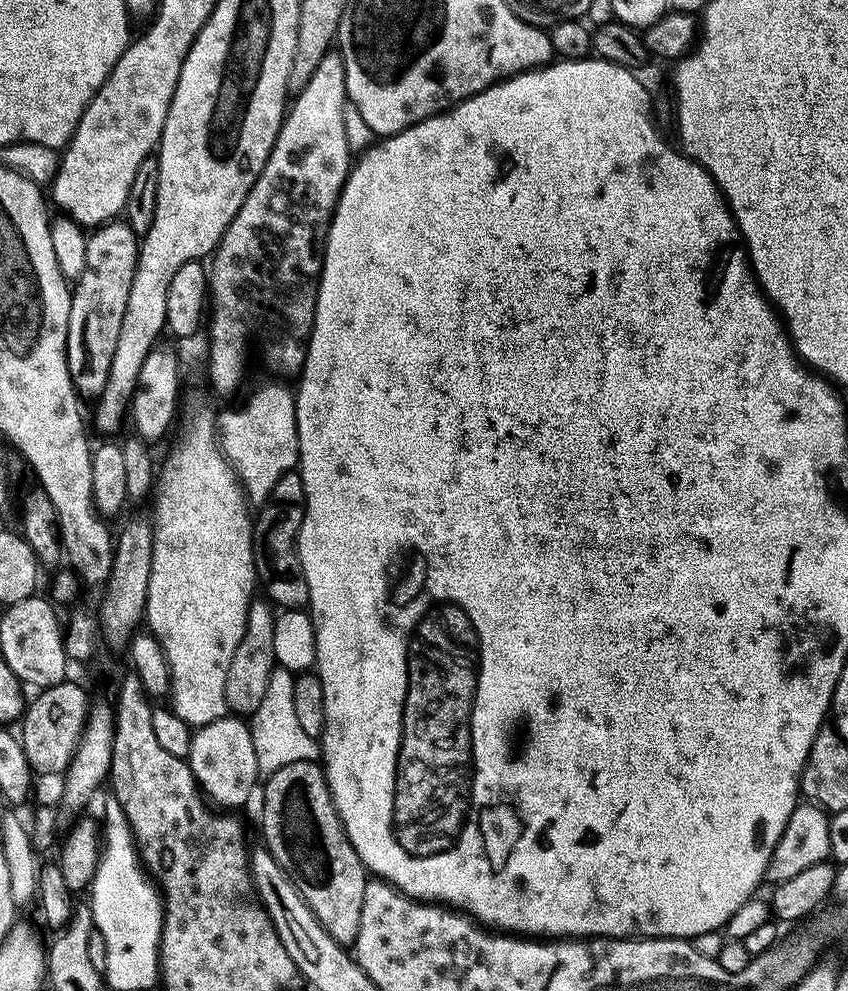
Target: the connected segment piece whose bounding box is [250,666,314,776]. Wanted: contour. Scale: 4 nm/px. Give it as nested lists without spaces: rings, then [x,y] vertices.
[[[276,666],[272,669],[264,698],[250,722],[259,773],[269,776],[291,762],[311,759],[314,740],[302,730],[295,715],[293,673]]]

